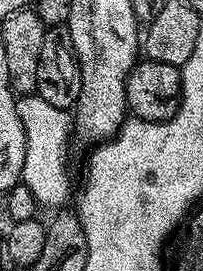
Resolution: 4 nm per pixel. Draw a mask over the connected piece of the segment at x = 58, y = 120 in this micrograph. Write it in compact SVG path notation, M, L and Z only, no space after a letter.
M27 94L18 101L21 126L25 126L25 166L21 183L33 194L36 205L43 204L50 210L59 210L67 200L67 143L73 140L73 120L64 109L49 106L45 98L37 94Z

